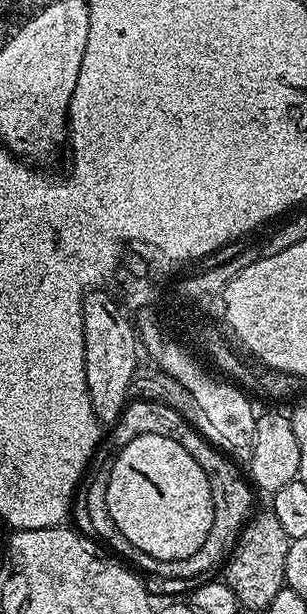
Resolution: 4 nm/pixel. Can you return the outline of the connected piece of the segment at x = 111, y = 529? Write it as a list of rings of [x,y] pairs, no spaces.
[[[100,468],[99,469],[99,481],[98,482],[93,481],[89,477],[87,477],[85,479],[84,485],[81,487],[81,489],[79,489],[77,491],[76,497],[73,499],[73,502],[72,502],[72,514],[73,514],[73,517],[75,519],[77,519],[77,518],[79,518],[79,516],[92,516],[92,522],[94,522],[94,526],[96,526],[96,528],[98,528],[98,530],[100,530],[100,532],[102,532],[102,534],[104,534],[104,536],[106,536],[106,538],[108,538],[108,540],[112,540],[112,552],[115,555],[117,555],[117,557],[119,559],[127,558],[127,560],[126,559],[122,559],[122,560],[125,560],[127,563],[129,563],[129,565],[131,567],[133,567],[133,569],[135,571],[141,572],[143,575],[146,575],[146,574],[155,574],[155,576],[158,577],[158,578],[198,578],[199,577],[198,579],[201,579],[203,576],[206,576],[206,575],[202,575],[201,576],[201,574],[208,573],[209,570],[212,569],[213,566],[217,564],[217,562],[218,562],[218,565],[219,564],[222,564],[222,563],[225,563],[226,559],[229,558],[229,556],[230,556],[230,551],[233,550],[235,544],[237,544],[238,537],[242,534],[242,529],[244,529],[244,527],[246,526],[246,523],[247,522],[245,520],[243,520],[242,518],[238,518],[238,514],[234,514],[234,518],[222,518],[222,514],[218,514],[218,518],[212,518],[212,528],[208,528],[208,536],[204,540],[204,544],[200,544],[200,548],[196,548],[196,552],[192,552],[192,556],[188,556],[184,560],[172,560],[171,562],[158,562],[152,556],[148,556],[148,552],[140,552],[140,548],[136,548],[136,544],[132,544],[128,540],[128,536],[124,536],[124,532],[120,532],[120,528],[116,528],[116,524],[114,523],[114,515],[113,514],[110,514],[108,512],[108,502],[102,502],[102,493],[104,493],[104,491],[106,490],[106,479],[107,479],[107,476],[108,476],[107,471],[105,469]]]

